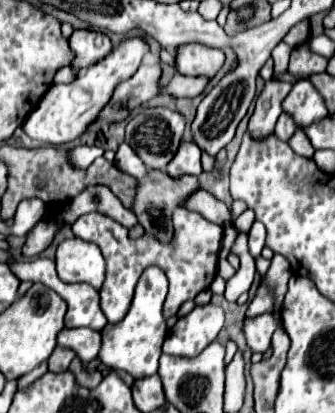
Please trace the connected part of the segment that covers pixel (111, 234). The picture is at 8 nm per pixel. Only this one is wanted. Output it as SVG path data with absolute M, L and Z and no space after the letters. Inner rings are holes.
M180 208L174 212L174 230L176 242L172 242L172 246L162 246L160 242L156 242L156 238L148 238L148 234L138 240L130 240L128 230L122 224L108 216L102 216L100 212L88 212L72 224L72 232L76 234L76 238L94 242L102 250L102 256L106 260L106 280L100 290L100 308L110 324L116 324L126 316L128 306L132 302L134 286L148 266L160 266L168 276L170 292L164 304L166 318L174 316L186 300L196 298L198 292L206 290L212 284L218 264L222 228L192 210Z

